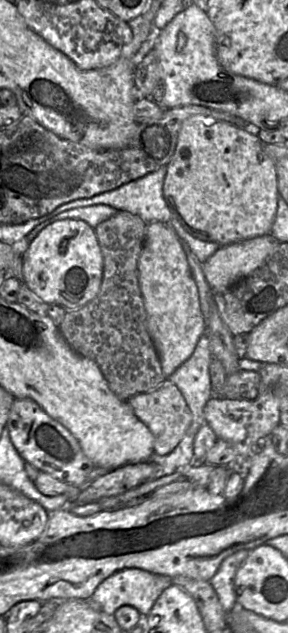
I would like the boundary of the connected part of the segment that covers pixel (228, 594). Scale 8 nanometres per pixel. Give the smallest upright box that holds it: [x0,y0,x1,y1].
[210,549,250,612]

